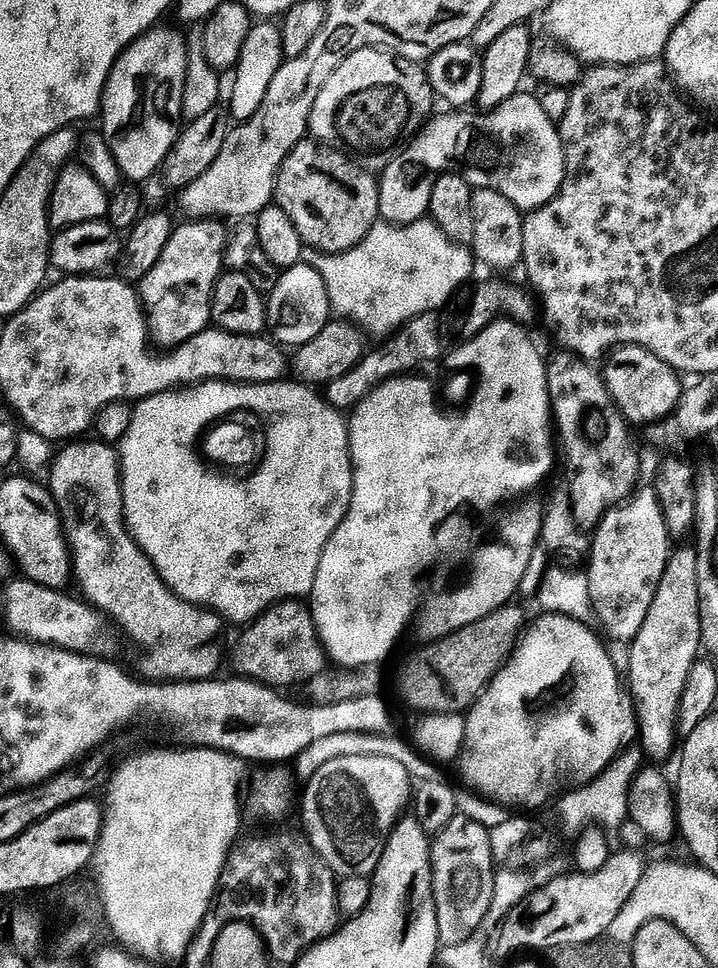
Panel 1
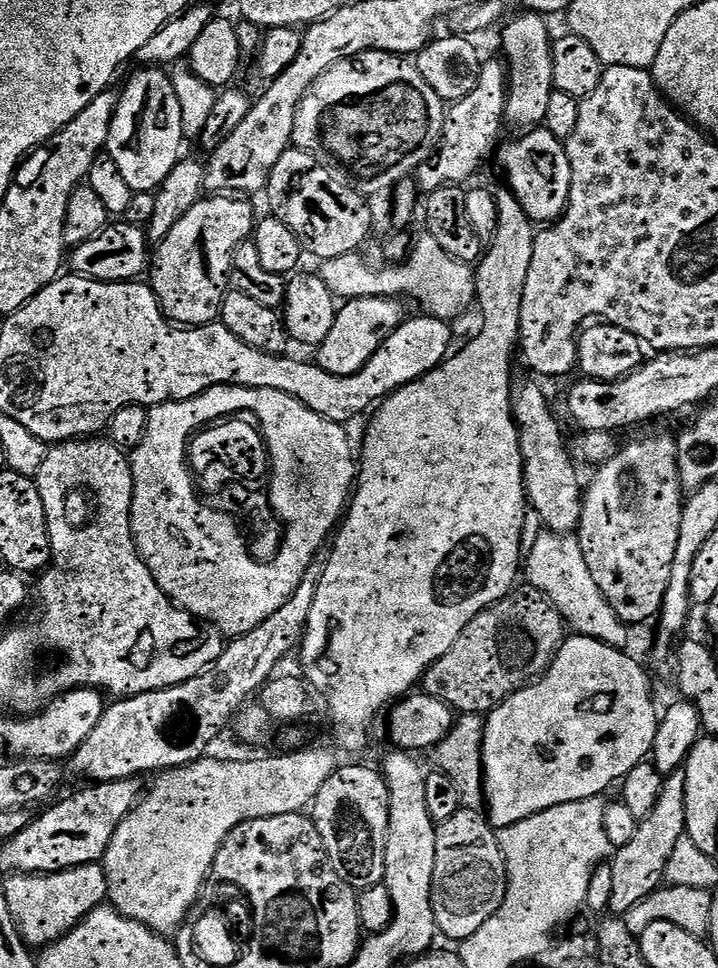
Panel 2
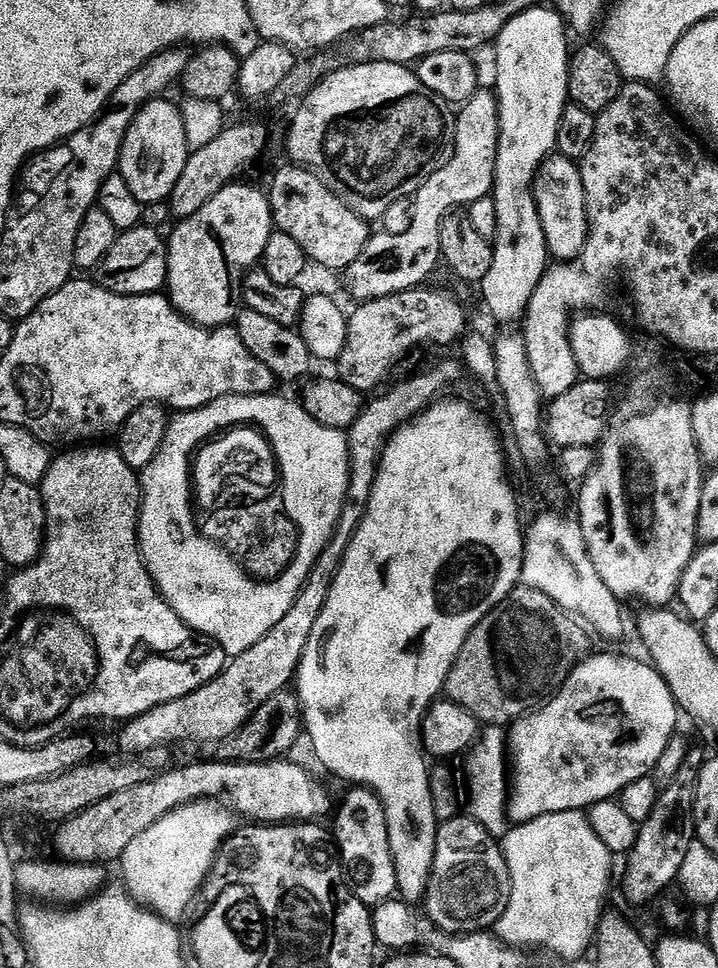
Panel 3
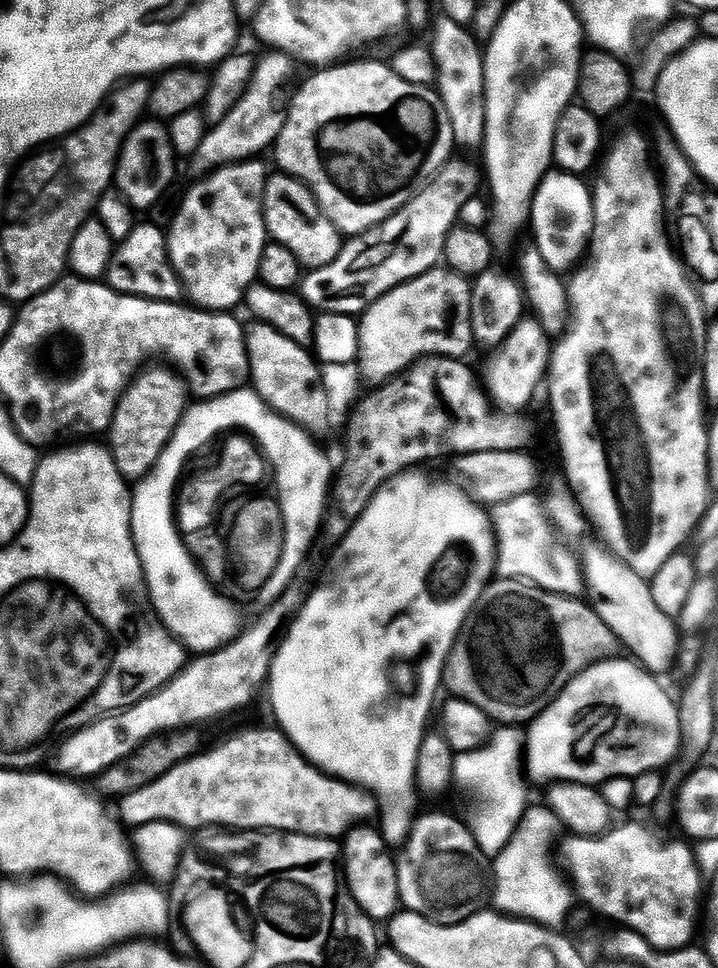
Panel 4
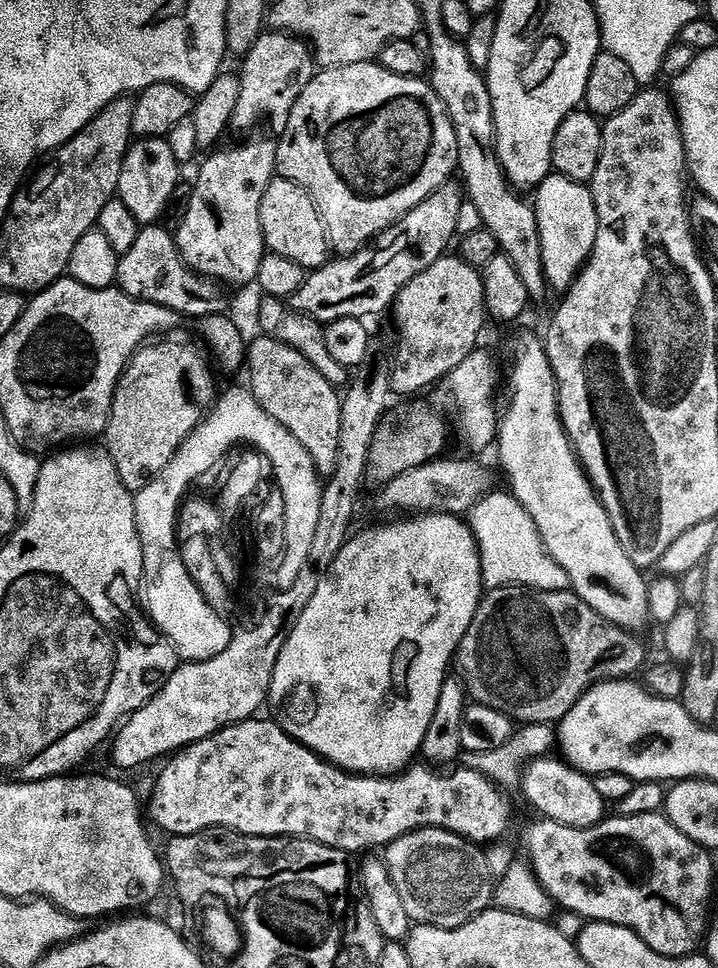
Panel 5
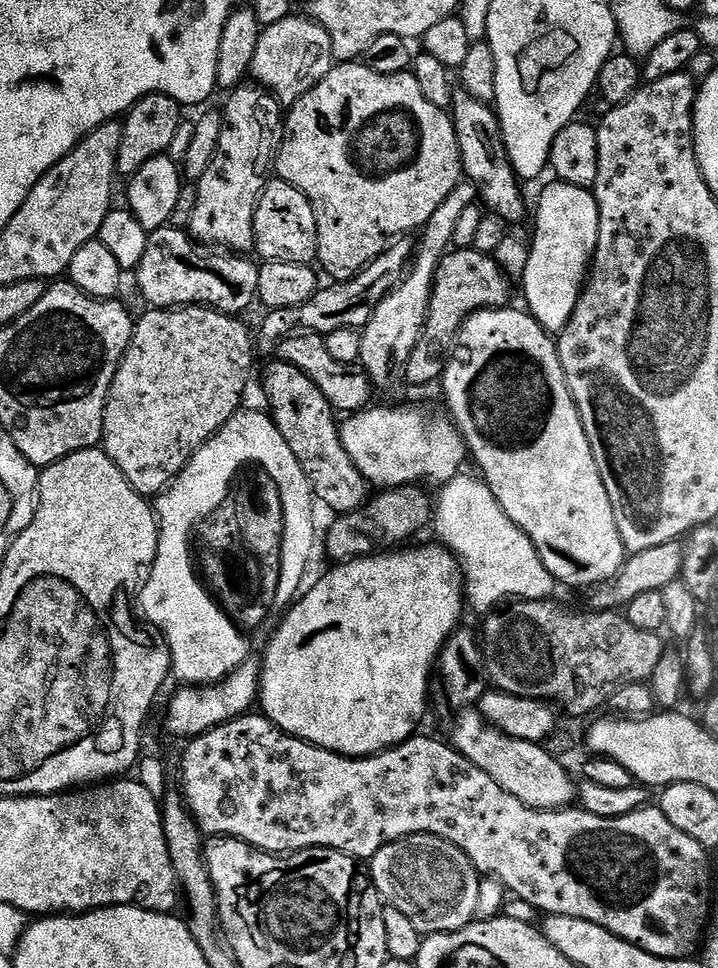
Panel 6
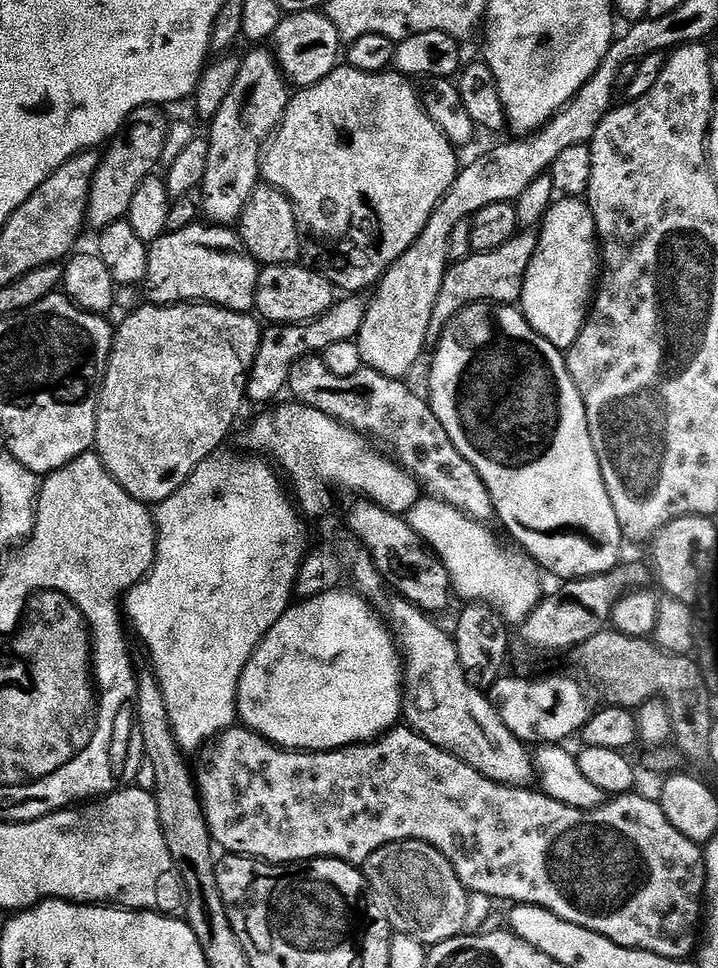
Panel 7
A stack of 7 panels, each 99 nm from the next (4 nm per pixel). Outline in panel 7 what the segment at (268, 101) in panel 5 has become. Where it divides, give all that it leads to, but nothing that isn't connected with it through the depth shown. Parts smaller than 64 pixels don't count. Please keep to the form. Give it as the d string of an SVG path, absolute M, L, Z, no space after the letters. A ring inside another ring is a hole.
M320 10L293 12L281 19L274 37L274 55L280 71L297 89L308 88L326 78L341 63L342 41L334 22Z

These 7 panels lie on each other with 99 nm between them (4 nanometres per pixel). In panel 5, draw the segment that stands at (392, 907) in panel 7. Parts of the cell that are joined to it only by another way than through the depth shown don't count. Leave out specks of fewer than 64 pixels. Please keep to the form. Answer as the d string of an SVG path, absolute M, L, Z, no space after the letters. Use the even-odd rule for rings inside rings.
M420 828L389 844L382 859L413 922L435 928L460 928L493 907L494 881L486 870L485 853L481 845L452 832Z

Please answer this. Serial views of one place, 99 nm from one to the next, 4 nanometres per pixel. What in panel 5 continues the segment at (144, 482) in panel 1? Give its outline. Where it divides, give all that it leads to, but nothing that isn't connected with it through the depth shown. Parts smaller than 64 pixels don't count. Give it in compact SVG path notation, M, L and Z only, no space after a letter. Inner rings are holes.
M251 391L228 392L217 399L213 409L204 417L204 421L198 425L186 438L184 445L178 450L178 454L162 470L162 474L157 476L146 485L142 491L135 493L136 502L136 521L140 531L140 541L144 547L144 580L142 583L142 592L148 595L148 604L146 600L146 612L153 624L160 629L163 635L167 636L176 646L176 651L185 661L199 662L209 660L226 650L230 646L234 635L233 629L228 629L228 624L219 616L217 609L204 608L204 600L196 596L196 588L188 584L188 576L184 576L185 568L180 568L180 560L176 560L176 552L172 549L172 511L180 505L180 491L186 488L186 482L191 482L200 470L208 469L209 465L216 461L220 452L224 452L229 444L236 443L237 440L251 440L264 448L272 460L276 460L277 472L280 475L280 481L284 486L286 502L288 503L288 536L292 536L292 564L300 564L300 560L306 560L304 557L304 548L308 548L308 540L314 540L314 530L318 530L318 510L320 509L320 498L322 495L322 477L316 471L314 462L310 454L306 454L306 446L286 430L270 414L262 410L262 406L254 399Z

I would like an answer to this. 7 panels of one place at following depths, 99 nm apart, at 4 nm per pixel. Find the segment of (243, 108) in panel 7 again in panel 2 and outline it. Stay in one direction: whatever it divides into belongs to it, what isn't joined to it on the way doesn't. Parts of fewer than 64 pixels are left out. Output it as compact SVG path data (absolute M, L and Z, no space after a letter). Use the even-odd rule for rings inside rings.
M228 194L201 198L155 249L150 287L173 324L203 326L219 321L222 302L230 291L235 252L254 232L252 208L244 200Z

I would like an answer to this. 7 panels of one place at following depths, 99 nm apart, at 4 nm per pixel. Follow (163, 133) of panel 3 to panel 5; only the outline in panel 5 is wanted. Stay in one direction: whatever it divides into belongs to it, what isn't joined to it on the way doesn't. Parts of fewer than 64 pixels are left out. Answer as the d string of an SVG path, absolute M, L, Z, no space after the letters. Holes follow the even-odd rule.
M140 138L129 148L120 179L118 199L126 202L130 214L141 226L152 226L168 208L176 187L180 184L182 165L174 158L174 150L170 150L167 139Z

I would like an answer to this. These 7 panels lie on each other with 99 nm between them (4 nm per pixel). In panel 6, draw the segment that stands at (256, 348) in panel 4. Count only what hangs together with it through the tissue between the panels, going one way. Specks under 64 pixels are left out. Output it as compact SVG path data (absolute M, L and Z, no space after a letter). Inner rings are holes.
M277 358L272 362L273 364L264 372L264 396L268 399L269 404L267 407L270 409L272 421L278 426L282 438L286 438L286 446L290 446L290 450L294 450L294 458L298 458L298 466L302 466L315 499L321 505L324 503L332 511L332 514L343 514L363 509L370 499L370 492L368 492L370 485L354 466L352 459L342 446L340 427L338 419L336 420L338 416L331 402L302 370Z

